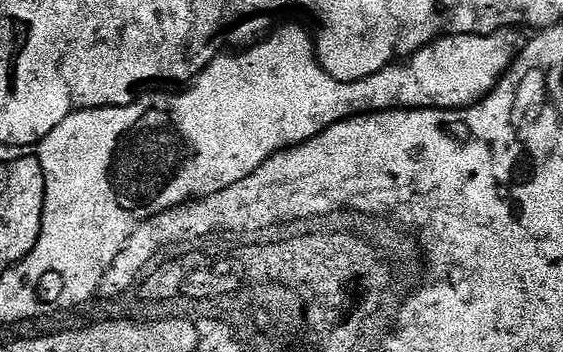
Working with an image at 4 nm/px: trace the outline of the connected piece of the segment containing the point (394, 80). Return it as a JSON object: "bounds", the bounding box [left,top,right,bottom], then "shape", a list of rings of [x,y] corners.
{"bounds":[20,25,503,295],"shape":[[[297,25],[278,26],[273,32],[263,37],[259,42],[248,46],[238,53],[227,51],[227,67],[217,67],[214,63],[208,65],[206,72],[200,73],[197,80],[192,82],[184,91],[153,91],[133,102],[132,105],[120,105],[110,109],[83,109],[74,111],[51,135],[44,137],[37,146],[39,159],[48,174],[45,184],[45,214],[44,233],[40,245],[36,247],[29,261],[20,267],[33,269],[33,279],[45,279],[45,295],[94,295],[95,291],[103,283],[103,275],[107,275],[110,262],[115,260],[118,249],[128,244],[127,233],[133,227],[145,227],[156,224],[159,215],[168,209],[179,207],[188,201],[195,201],[199,197],[215,195],[215,191],[223,191],[223,187],[231,187],[239,183],[248,175],[255,172],[267,159],[284,149],[291,149],[295,145],[301,145],[304,141],[310,141],[318,137],[323,131],[329,130],[335,123],[346,121],[349,117],[362,117],[365,113],[382,113],[388,109],[460,109],[461,101],[461,77],[482,77],[481,81],[488,90],[493,90],[500,83],[503,76],[501,70],[501,33],[491,33],[487,37],[479,35],[455,35],[454,37],[438,37],[427,47],[423,47],[413,56],[398,60],[396,63],[381,69],[375,75],[358,81],[341,81],[335,79],[317,58],[314,38]]]}

